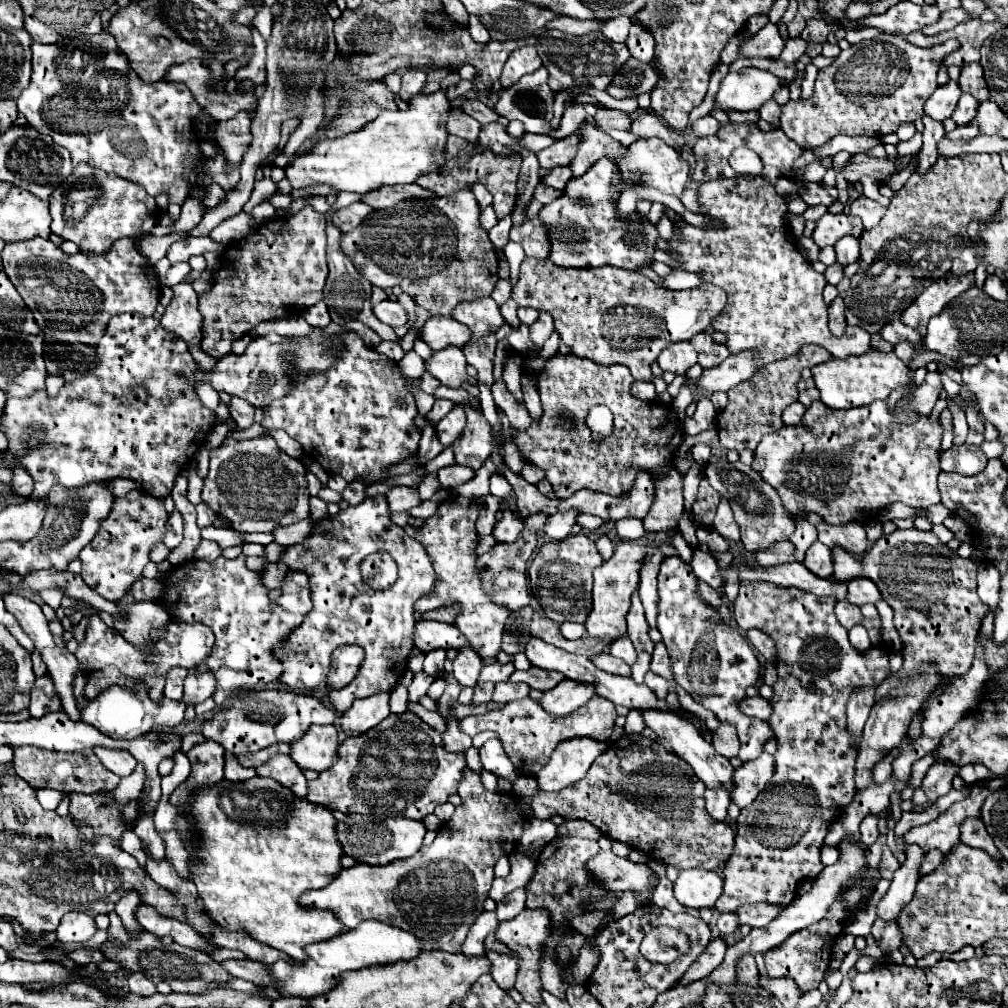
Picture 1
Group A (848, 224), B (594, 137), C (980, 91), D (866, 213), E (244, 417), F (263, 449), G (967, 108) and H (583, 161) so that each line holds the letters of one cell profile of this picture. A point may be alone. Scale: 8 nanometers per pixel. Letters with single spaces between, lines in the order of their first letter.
A
B H
C
D
E
F
G

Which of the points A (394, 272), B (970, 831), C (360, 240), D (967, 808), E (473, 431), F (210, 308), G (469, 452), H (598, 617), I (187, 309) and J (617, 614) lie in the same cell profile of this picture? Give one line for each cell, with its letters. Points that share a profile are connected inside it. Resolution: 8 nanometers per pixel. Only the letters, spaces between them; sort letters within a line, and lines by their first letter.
A C
B
D
E G
F
H J
I

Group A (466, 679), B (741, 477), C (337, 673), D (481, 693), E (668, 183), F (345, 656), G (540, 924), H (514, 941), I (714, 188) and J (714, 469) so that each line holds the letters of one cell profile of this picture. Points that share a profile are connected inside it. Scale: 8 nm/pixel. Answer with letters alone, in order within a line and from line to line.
A
B J
C F
D
E
G H
I

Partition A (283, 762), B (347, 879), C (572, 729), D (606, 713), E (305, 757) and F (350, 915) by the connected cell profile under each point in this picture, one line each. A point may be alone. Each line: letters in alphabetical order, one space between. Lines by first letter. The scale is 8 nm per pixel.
A
B F
C D
E

